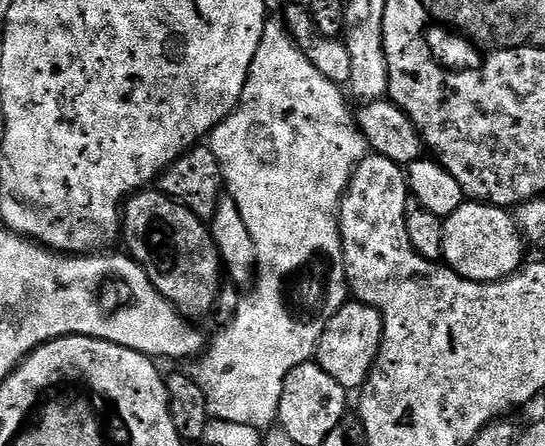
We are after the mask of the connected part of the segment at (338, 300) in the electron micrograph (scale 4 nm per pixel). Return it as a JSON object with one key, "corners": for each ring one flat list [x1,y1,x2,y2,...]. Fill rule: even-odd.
{"corners":[[270,22,265,28,263,37,259,41,259,49,255,49,255,61,251,61,251,69,247,77,247,85,243,85,243,97,237,108,219,124,208,136,207,146,215,153,215,157,221,166,221,178,224,190,228,198,239,205,239,213,243,213,243,222,246,223,251,237,255,241,255,253,257,254,257,278,255,286,242,298,238,306,237,315,223,327,223,333,217,339,217,343,210,342,207,353,200,356,201,363,194,362,191,374,196,379,199,389,203,389,203,397,207,397,207,409,210,416,219,421,236,421,238,425,251,425,258,429,269,429,277,423,277,410,279,409,279,397,283,397,283,381,291,369,310,362,317,354,317,346,323,337,326,325,339,313,344,303,350,302,351,292,349,283,345,279,345,254,341,244,341,199,349,188,357,166,364,161,367,154,365,135,357,125,354,112,349,112,345,104,347,95,338,84,327,81,311,61,298,49,297,43,284,30,280,22]]}

